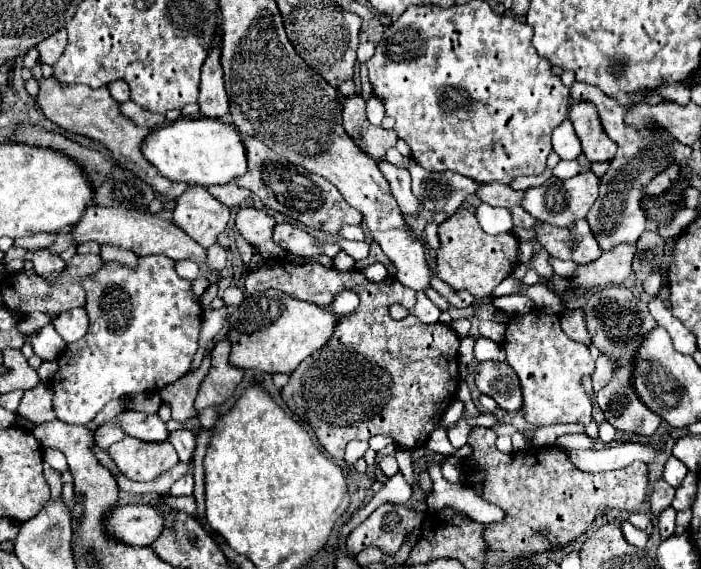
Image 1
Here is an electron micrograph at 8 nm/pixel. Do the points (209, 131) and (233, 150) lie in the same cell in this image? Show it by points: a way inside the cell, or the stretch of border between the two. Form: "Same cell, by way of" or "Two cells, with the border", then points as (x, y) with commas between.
Same cell, by way of (218, 148)

